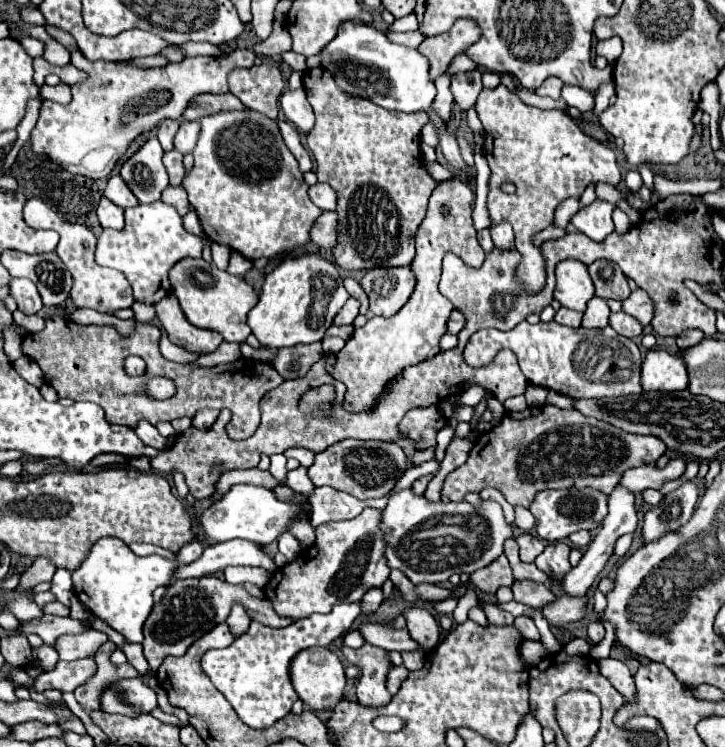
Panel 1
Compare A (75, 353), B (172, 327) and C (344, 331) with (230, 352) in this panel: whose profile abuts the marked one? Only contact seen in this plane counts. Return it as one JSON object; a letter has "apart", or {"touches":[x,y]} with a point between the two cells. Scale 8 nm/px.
{"A":{"touches":[220,363]},"B":{"touches":[214,351]},"C":"apart"}

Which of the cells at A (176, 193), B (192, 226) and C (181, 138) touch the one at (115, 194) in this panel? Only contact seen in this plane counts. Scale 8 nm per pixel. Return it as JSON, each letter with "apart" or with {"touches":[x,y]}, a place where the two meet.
{"A":"apart","B":"apart","C":"apart"}

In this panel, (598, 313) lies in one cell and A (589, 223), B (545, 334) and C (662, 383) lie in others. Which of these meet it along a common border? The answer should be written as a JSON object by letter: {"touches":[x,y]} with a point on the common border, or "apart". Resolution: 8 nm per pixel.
{"A":"apart","B":{"touches":[594,328]},"C":"apart"}

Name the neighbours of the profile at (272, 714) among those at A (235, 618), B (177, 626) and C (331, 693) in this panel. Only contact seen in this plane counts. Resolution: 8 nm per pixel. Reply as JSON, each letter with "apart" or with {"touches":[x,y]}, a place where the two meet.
{"A":{"touches":[245,630]},"B":{"touches":[270,625]},"C":{"touches":[292,661]}}

